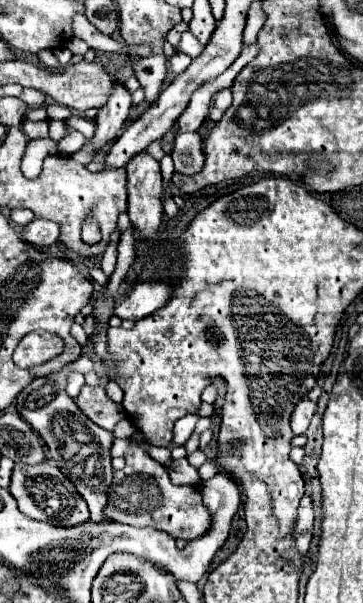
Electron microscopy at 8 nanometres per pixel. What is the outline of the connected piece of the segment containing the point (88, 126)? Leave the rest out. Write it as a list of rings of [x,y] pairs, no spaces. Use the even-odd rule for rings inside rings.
[[[72,114],[72,116],[68,118],[68,126],[76,128],[78,132],[82,132],[88,140],[94,136],[94,122],[92,122],[92,120],[86,120],[86,118],[80,116],[80,114]]]

